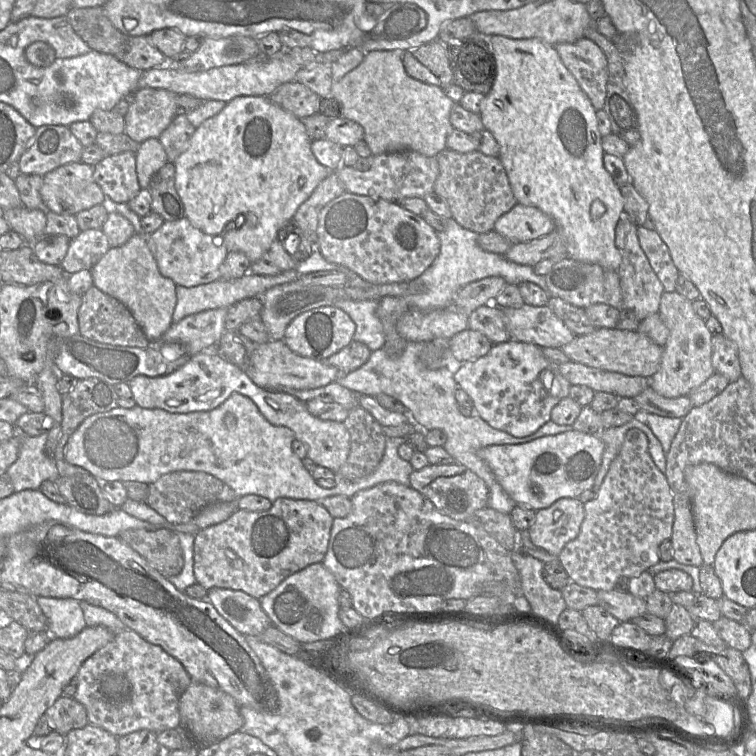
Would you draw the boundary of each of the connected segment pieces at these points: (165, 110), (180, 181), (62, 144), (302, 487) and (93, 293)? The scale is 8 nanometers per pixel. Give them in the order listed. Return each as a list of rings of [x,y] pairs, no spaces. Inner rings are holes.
[[[137,89],[134,101],[129,104],[128,112],[124,116],[124,133],[138,143],[142,143],[150,138],[158,139],[179,113],[177,107],[178,96],[178,94],[164,89]]]
[[[239,96],[226,103],[216,116],[203,122],[191,139],[188,149],[175,161],[175,189],[183,203],[185,218],[202,232],[221,242],[228,252],[243,252],[250,263],[258,261],[277,240],[278,231],[292,219],[299,208],[313,193],[315,188],[332,172],[320,164],[311,150],[312,139],[301,119],[274,104],[267,96]]]
[[[43,125],[35,130],[35,134],[18,159],[20,173],[43,177],[48,172],[69,163],[80,162],[83,146],[71,133],[67,126]]]
[[[233,394],[219,407],[210,411],[170,413],[162,409],[145,409],[136,405],[131,409],[116,407],[107,412],[94,414],[86,418],[69,438],[64,460],[85,469],[98,480],[135,481],[148,485],[166,473],[171,473],[172,477],[176,473],[178,476],[185,476],[185,473],[191,471],[205,472],[227,484],[238,497],[253,494],[267,498],[271,502],[278,498],[290,498],[321,503],[324,498],[334,495],[351,498],[358,491],[389,481],[410,486],[409,477],[414,469],[409,461],[403,460],[397,452],[401,441],[404,441],[402,438],[387,437],[384,455],[371,475],[349,481],[336,474],[336,484],[332,488],[321,487],[315,482],[301,459],[292,450],[294,440],[292,430],[269,423],[251,399],[241,394]]]
[[[92,286],[82,296],[78,310],[79,334],[87,339],[113,346],[146,348],[150,345],[141,327],[119,300]]]

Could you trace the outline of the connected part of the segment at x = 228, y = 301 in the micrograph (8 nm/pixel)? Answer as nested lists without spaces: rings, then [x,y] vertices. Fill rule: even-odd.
[[[296,270],[286,271],[275,275],[257,275],[247,273],[241,278],[233,280],[217,280],[194,287],[176,285],[176,305],[172,316],[172,323],[177,323],[183,318],[207,310],[213,310],[231,305],[246,299],[260,296],[266,290],[280,284],[290,283],[299,277]]]

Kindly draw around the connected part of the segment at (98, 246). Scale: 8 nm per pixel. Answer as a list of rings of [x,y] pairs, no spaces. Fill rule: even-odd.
[[[101,229],[80,231],[76,237],[70,239],[68,251],[60,267],[66,275],[91,270],[109,249],[110,244]]]

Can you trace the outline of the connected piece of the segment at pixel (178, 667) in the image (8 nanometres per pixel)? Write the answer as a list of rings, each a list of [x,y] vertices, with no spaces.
[[[124,628],[81,665],[74,698],[84,705],[88,721],[121,737],[139,730],[159,733],[181,727],[179,699],[192,683],[182,664],[160,646]]]

